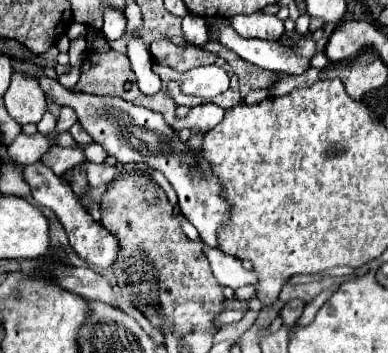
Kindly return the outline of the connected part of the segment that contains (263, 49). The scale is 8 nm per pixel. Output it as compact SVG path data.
M208 18L208 26L220 28L220 44L234 50L240 58L246 62L272 72L284 72L284 74L302 74L310 68L308 58L300 58L292 52L292 48L282 46L280 42L260 40L260 38L242 38L230 26L224 18Z

